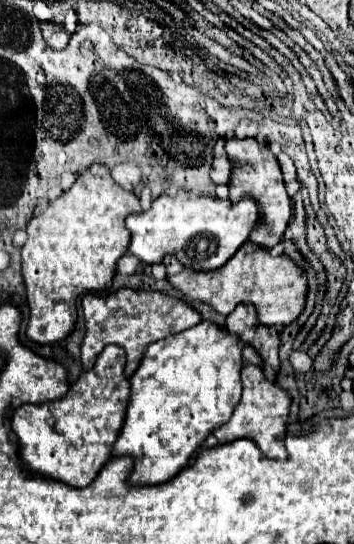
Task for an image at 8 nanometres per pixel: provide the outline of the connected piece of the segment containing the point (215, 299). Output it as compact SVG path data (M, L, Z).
M247 241L235 257L215 271L191 271L179 265L179 261L169 255L163 259L167 269L167 281L189 299L203 301L211 305L217 313L229 315L239 303L251 303L257 309L257 319L261 325L289 325L299 317L305 307L307 295L307 275L289 257L271 257L269 249L253 245Z

